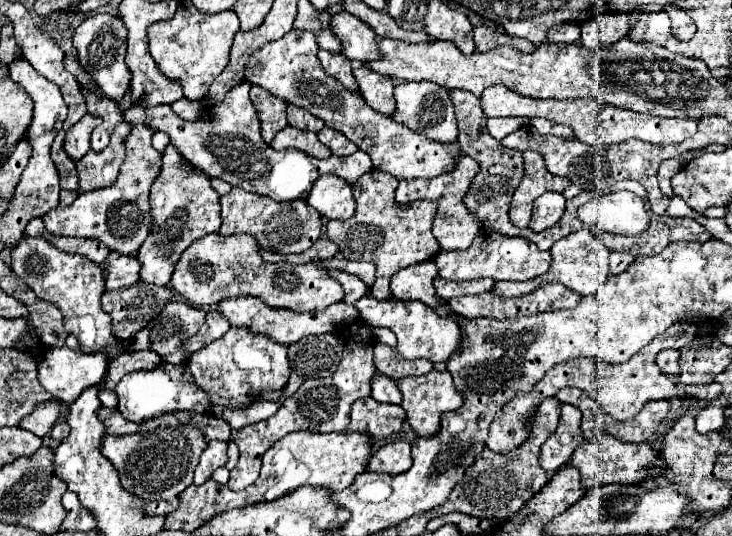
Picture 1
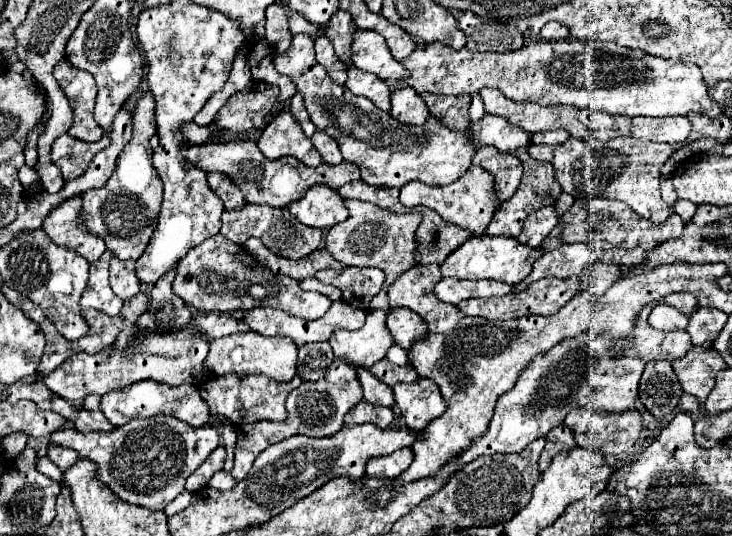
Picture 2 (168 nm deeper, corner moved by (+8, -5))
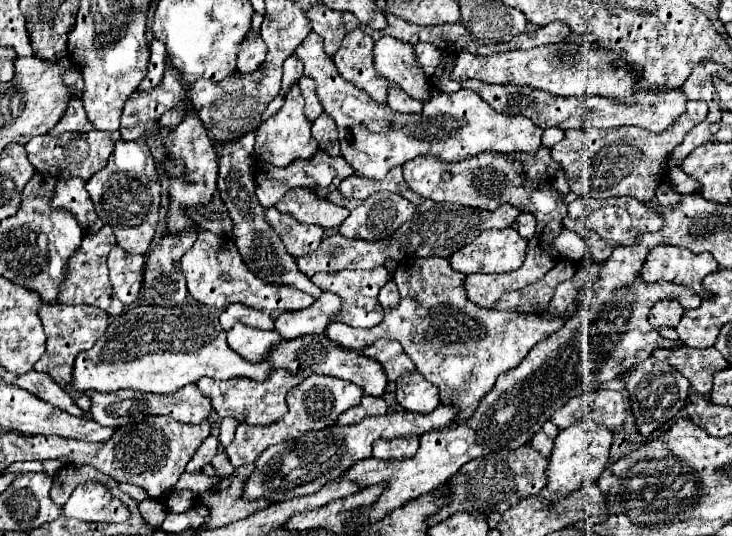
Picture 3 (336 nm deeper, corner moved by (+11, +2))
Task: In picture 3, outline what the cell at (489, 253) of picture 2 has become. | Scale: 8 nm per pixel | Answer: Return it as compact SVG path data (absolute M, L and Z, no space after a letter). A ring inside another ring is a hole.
M486 230L474 242L452 254L450 264L458 272L512 272L520 268L528 242L514 230Z

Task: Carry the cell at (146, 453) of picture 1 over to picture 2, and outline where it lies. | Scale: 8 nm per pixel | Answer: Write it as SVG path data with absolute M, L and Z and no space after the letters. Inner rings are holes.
M157 415L151 419L131 421L107 433L79 433L77 429L61 429L51 435L51 443L71 447L81 457L95 461L99 467L99 479L119 499L159 511L185 489L187 477L219 445L219 433L209 425L189 427L171 415Z

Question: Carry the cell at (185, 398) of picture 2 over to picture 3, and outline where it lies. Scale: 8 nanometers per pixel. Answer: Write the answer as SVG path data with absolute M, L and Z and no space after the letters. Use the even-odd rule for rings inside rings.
M188 384L184 386L180 392L174 394L142 394L142 392L132 392L132 390L120 390L120 392L110 392L110 394L100 394L100 392L90 392L90 400L92 400L92 420L96 420L102 426L126 426L132 420L136 420L136 416L172 416L178 422L184 424L200 424L200 420L206 420L212 412L212 404L210 400L198 390L196 384Z

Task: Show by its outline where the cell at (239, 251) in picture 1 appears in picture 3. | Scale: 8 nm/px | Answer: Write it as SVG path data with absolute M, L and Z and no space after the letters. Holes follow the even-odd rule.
M200 232L194 246L182 256L182 272L188 282L190 296L206 306L214 306L224 310L234 302L246 304L256 310L304 310L314 304L310 294L304 294L292 286L270 286L260 282L252 272L248 272L246 264L242 262L234 240L228 236L216 236L212 232Z

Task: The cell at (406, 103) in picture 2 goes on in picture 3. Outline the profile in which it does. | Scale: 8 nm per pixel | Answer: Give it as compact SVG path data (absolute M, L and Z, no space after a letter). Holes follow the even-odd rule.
M392 86L388 90L388 106L394 112L408 112L408 114L418 114L422 110L422 104L414 98L410 98L402 88Z

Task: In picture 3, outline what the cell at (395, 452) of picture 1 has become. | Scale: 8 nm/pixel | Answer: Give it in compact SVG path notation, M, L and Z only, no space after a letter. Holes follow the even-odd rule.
M398 436L390 440L376 440L374 458L412 458L418 450L418 438L416 436Z

